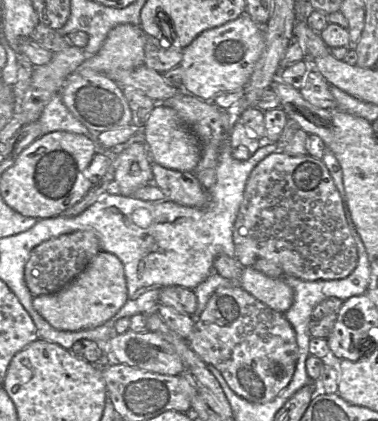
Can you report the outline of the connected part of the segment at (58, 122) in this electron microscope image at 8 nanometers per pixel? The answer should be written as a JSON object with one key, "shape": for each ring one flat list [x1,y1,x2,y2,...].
{"shape":[[56,94,52,97,50,102,43,110,43,113,38,121,40,123,41,136,55,131,66,131,76,134,82,134,97,143,97,153,104,153,104,150,109,150,101,147,98,144,97,133,91,133,88,128,86,128,78,119,73,116,73,114,64,105,61,94]]}

